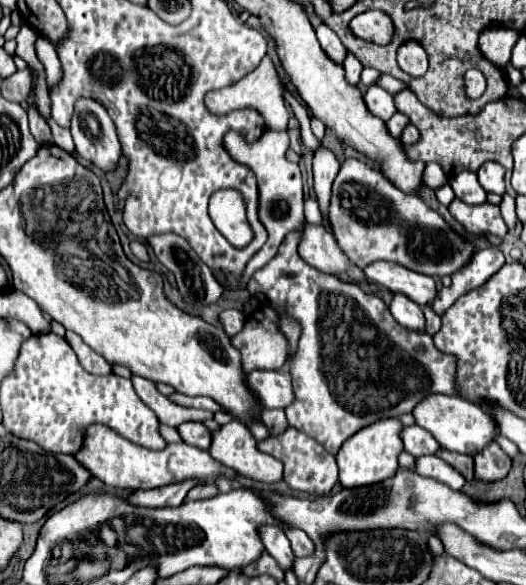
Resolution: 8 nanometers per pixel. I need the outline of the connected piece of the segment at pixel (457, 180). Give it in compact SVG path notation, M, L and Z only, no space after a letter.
M463 171L455 177L451 177L449 185L453 187L453 193L457 199L469 203L469 205L479 205L479 203L485 203L485 197L487 193L483 191L483 187L479 185L477 181L477 175L471 173L471 171Z

